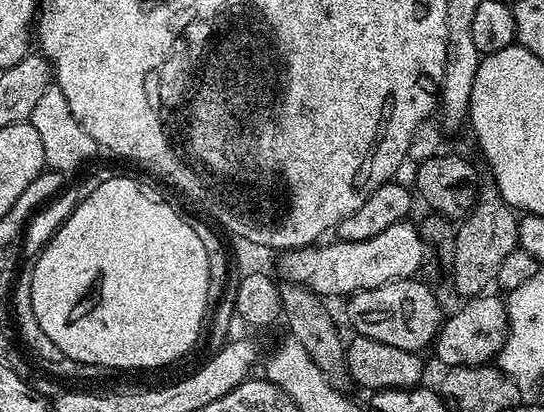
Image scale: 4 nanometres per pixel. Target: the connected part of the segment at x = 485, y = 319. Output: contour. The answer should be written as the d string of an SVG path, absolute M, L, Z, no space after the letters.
M484 292L468 298L456 314L448 313L443 327L433 343L435 358L443 368L453 366L486 366L498 359L507 339L507 303L502 297L494 298L491 292Z

